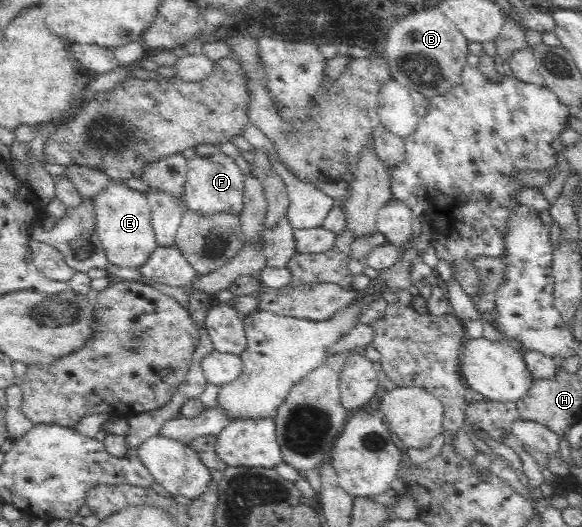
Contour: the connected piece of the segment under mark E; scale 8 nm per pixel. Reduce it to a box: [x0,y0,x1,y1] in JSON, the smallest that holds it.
[92,183,158,267]

